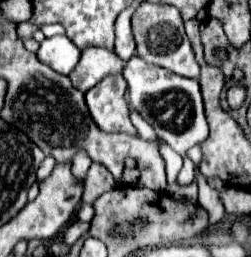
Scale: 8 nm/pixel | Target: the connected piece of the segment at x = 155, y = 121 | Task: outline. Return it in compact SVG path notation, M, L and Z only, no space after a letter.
M138 56L128 60L126 68L122 70L128 82L128 100L130 104L142 114L142 118L156 130L158 138L164 140L174 152L178 152L184 160L184 166L178 174L179 184L188 184L194 180L194 162L186 156L186 152L208 138L208 122L202 106L202 92L198 80L178 76L170 70L160 66L152 66L142 62Z

